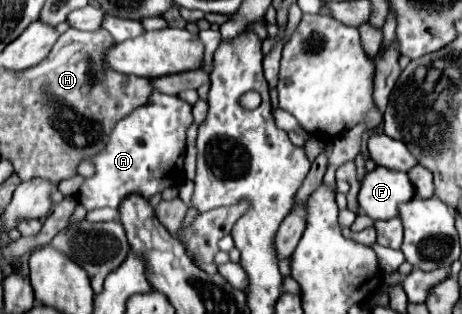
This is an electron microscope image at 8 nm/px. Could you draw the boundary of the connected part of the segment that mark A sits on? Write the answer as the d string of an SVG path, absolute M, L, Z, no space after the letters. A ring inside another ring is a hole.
M151 93L149 101L143 107L137 107L115 125L103 151L93 155L91 163L95 165L95 175L83 181L77 193L77 201L87 211L99 207L117 209L129 195L151 199L153 195L161 193L165 189L159 187L161 179L183 179L185 131L191 123L193 115L187 101L163 93Z

